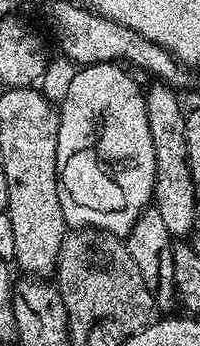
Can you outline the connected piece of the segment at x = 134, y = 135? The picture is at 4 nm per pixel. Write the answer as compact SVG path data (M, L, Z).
M97 62L75 69L68 96L60 104L58 123L60 136L56 148L60 204L64 220L70 228L103 230L125 236L132 224L151 205L156 180L156 148L152 146L152 131L148 128L146 95L143 87L129 74L129 69L117 62Z

